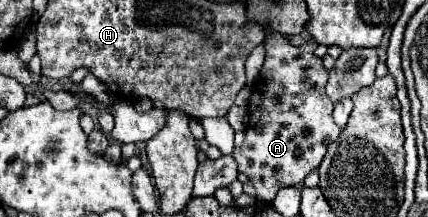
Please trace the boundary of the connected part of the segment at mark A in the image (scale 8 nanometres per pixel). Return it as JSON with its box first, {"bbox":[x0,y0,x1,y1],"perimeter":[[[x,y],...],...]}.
{"bbox":[234,33,342,201],"perimeter":[[[268,33],[264,39],[266,59],[260,79],[248,99],[248,127],[244,143],[234,149],[238,169],[256,189],[258,201],[272,201],[282,187],[292,187],[318,167],[326,147],[338,139],[342,129],[332,119],[334,103],[324,93],[328,71],[322,59],[306,53],[280,33]]]}

